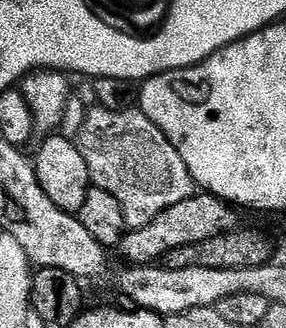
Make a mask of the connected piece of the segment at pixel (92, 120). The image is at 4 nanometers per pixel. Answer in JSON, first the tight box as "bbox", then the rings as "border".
{"bbox":[78,106,194,229],"border":[[[103,106],[95,107],[89,110],[80,128],[78,147],[82,158],[86,158],[89,181],[120,203],[129,229],[153,224],[163,212],[192,197],[194,181],[186,162],[182,162],[182,154],[144,112],[112,112]]]}

